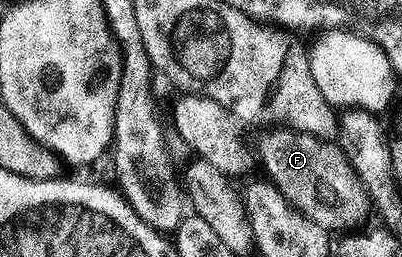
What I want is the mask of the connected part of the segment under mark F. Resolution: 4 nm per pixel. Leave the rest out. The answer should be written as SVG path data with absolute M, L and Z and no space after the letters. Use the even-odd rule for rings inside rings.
M273 126L261 130L259 135L260 140L254 143L257 160L261 161L265 176L294 209L330 233L348 233L363 224L360 222L370 215L368 193L339 142L318 140L290 127Z

